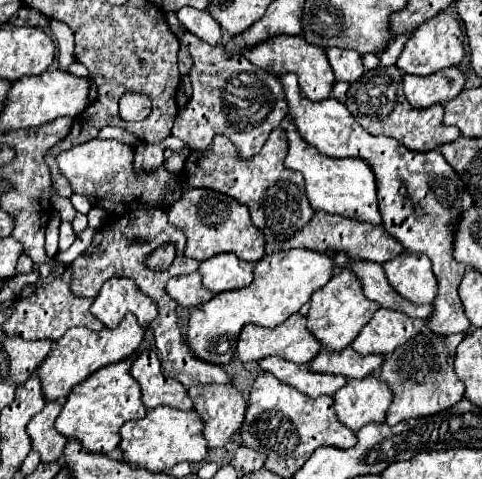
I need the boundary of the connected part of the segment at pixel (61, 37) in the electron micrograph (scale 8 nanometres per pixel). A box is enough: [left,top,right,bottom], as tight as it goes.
[51,20,75,70]

